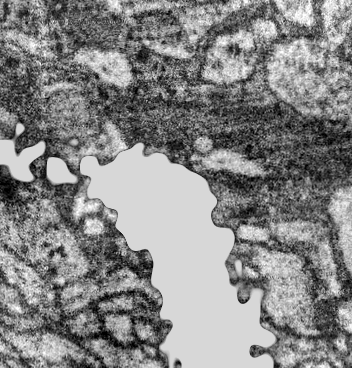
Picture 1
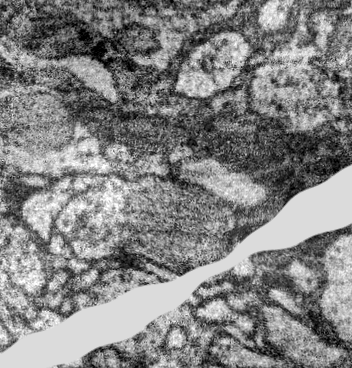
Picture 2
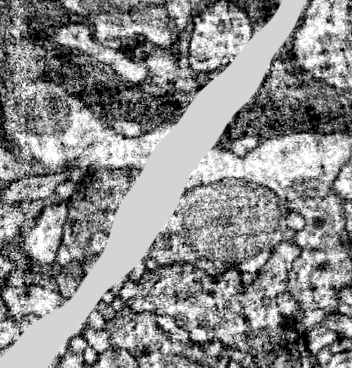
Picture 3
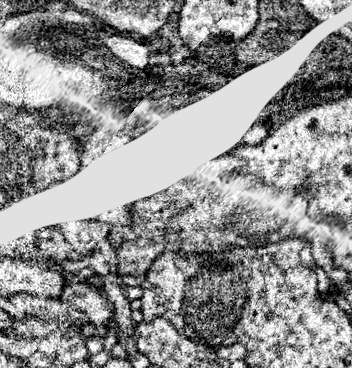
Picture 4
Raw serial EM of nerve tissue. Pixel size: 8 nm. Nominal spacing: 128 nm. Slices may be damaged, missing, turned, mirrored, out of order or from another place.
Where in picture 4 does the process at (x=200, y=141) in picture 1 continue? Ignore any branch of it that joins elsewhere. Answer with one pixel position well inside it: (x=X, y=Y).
(x=253, y=136)

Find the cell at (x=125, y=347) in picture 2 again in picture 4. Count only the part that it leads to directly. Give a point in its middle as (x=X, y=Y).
(x=292, y=340)

